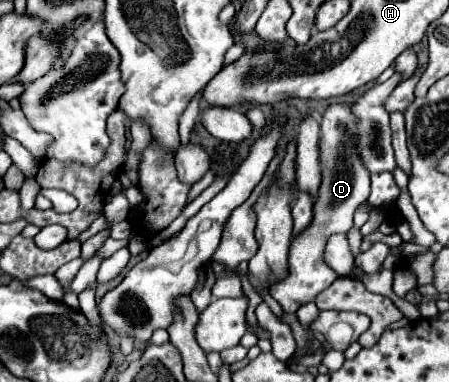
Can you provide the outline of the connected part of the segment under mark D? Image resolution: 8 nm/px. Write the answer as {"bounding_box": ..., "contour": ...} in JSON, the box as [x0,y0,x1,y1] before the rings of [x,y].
{"bounding_box":[269,103,369,313],"contour":[[[331,103],[323,113],[319,139],[321,185],[313,203],[313,221],[307,229],[293,235],[289,247],[287,277],[269,285],[271,297],[281,303],[285,313],[295,313],[303,303],[315,301],[317,293],[327,289],[339,277],[323,259],[327,239],[335,233],[347,233],[353,227],[355,209],[369,197],[369,171],[357,151],[357,123],[359,121],[353,115],[353,103]]]}

